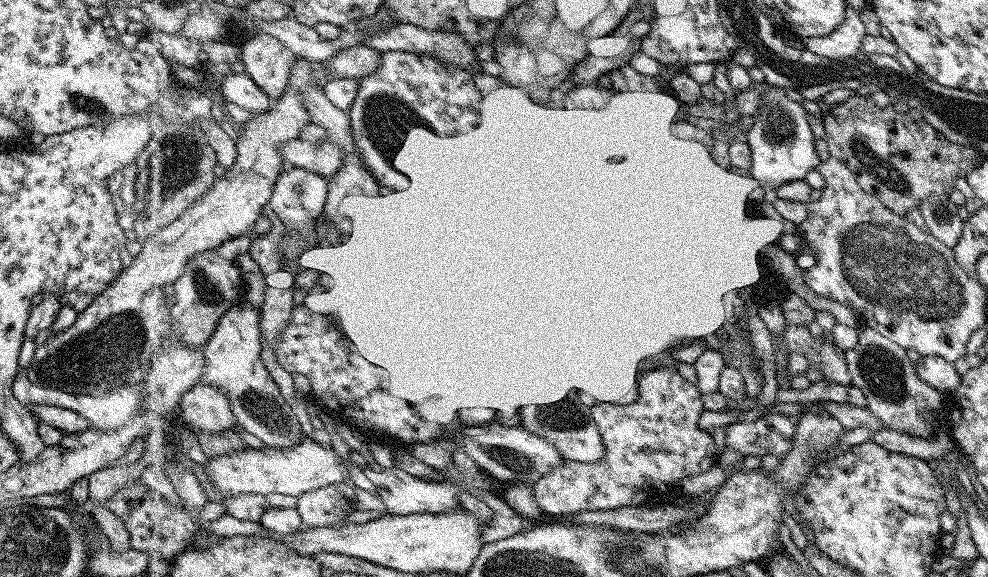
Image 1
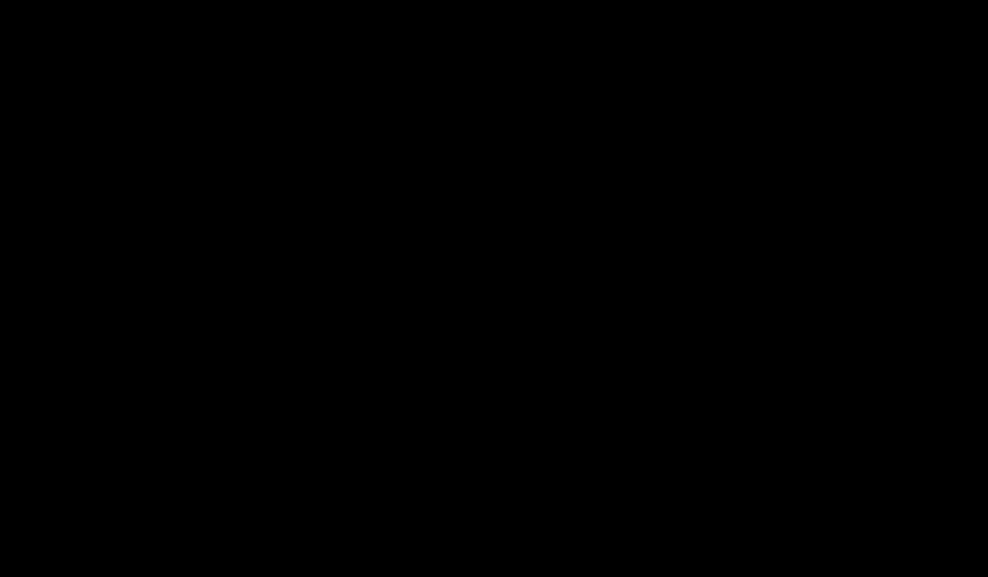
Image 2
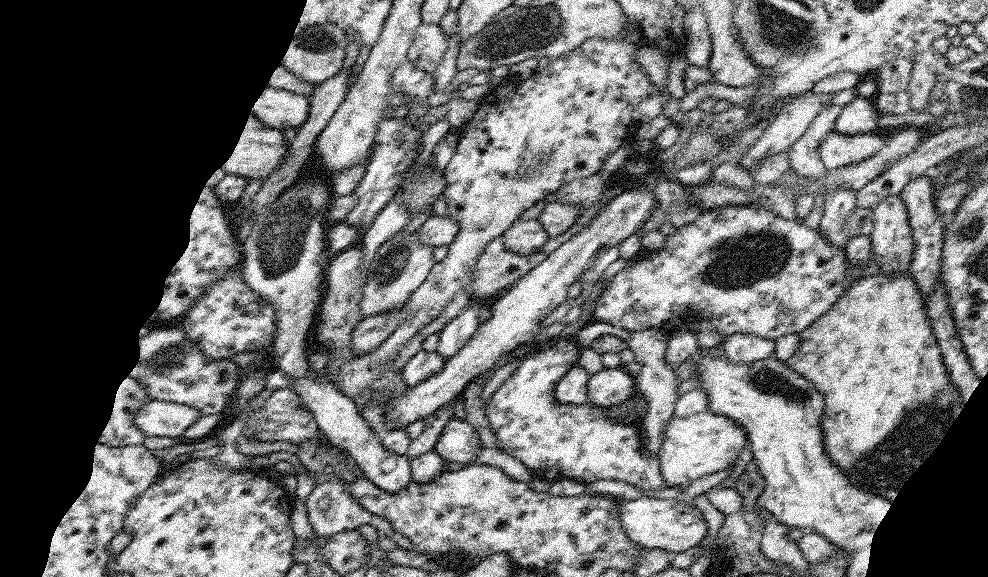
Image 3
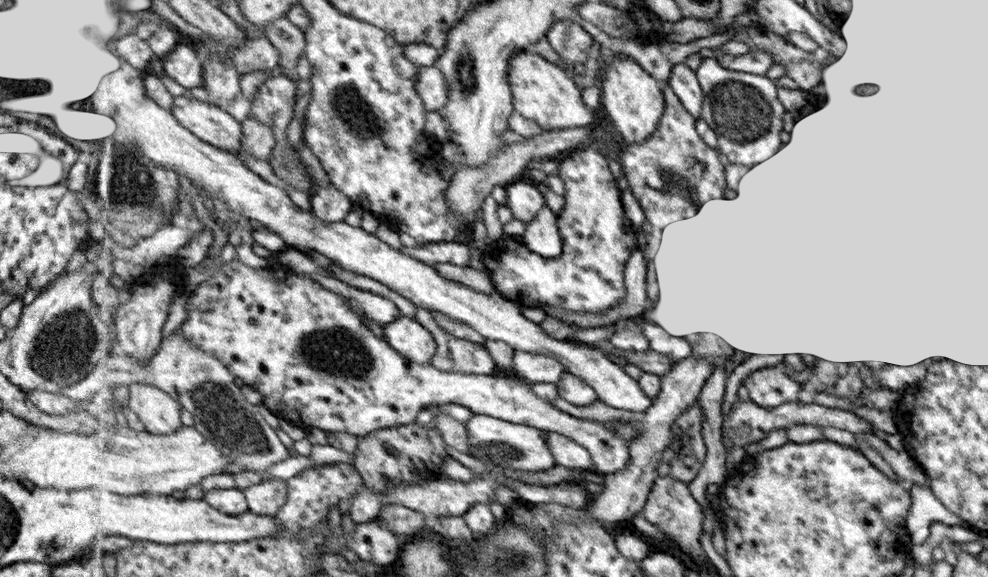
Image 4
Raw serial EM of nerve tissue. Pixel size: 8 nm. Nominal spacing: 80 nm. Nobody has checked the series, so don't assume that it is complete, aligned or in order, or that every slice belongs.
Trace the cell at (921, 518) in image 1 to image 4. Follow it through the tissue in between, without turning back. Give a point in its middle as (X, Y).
(807, 524)

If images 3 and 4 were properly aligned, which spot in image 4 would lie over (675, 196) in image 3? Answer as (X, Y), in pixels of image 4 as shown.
(322, 209)

